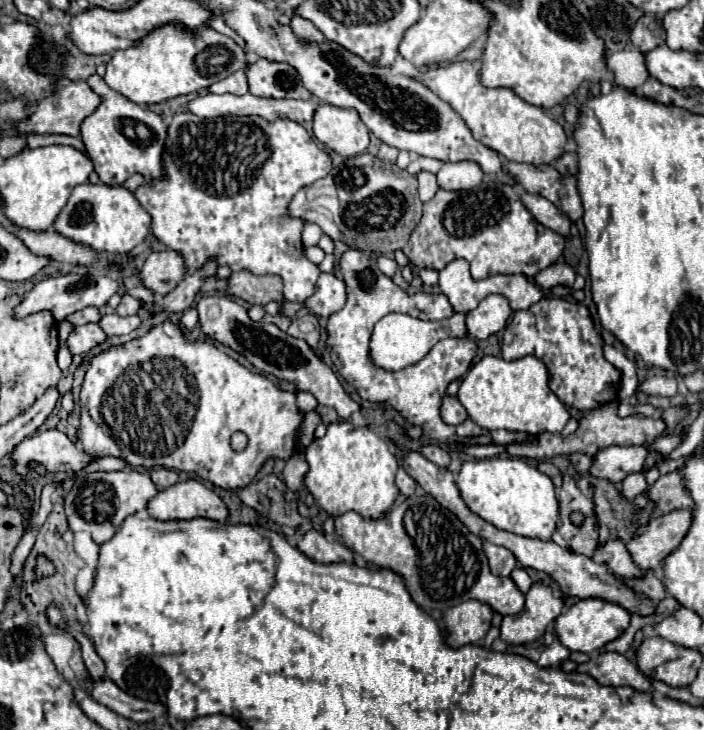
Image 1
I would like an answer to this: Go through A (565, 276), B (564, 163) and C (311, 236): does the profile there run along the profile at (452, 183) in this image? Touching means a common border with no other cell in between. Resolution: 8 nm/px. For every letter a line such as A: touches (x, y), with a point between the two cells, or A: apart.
A: apart
B: apart
C: apart

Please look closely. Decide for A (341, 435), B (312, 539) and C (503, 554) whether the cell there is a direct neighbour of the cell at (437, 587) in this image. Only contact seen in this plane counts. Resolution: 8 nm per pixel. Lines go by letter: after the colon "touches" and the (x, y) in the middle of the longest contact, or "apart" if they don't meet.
A: touches (363, 516)
B: touches (344, 544)
C: touches (488, 563)

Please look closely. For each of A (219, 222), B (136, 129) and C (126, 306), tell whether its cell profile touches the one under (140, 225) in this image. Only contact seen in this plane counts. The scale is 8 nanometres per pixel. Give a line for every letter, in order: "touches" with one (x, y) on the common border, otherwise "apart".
A: touches (145, 210)
B: touches (110, 184)
C: apart

